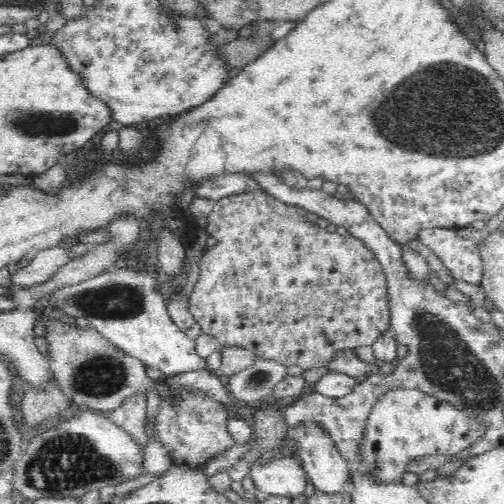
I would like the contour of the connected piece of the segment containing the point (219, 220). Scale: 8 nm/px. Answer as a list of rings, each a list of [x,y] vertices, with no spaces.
[[[267,191],[247,192],[224,197],[215,201],[212,212],[207,216],[207,233],[216,239],[217,244],[210,247],[204,254],[200,264],[200,278],[194,286],[190,296],[190,313],[194,315],[196,323],[202,328],[202,333],[210,334],[223,345],[240,347],[251,350],[257,358],[275,360],[284,366],[296,365],[304,370],[326,366],[338,350],[344,348],[358,348],[358,346],[372,346],[378,336],[390,330],[390,312],[387,300],[387,281],[382,268],[374,254],[360,239],[352,236],[342,236],[307,221],[307,211],[297,205],[287,205],[285,202],[269,195]]]

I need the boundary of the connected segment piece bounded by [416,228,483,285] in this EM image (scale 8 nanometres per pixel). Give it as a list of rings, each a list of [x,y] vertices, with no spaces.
[[[424,228],[416,236],[436,254],[453,279],[470,285],[480,284],[483,276],[480,248],[467,232],[454,228]]]

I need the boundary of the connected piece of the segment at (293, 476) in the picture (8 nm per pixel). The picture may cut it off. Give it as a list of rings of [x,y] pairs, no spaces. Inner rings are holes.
[[[295,456],[274,459],[265,465],[251,464],[248,473],[257,490],[270,496],[286,496],[294,499],[303,494],[307,474]]]

